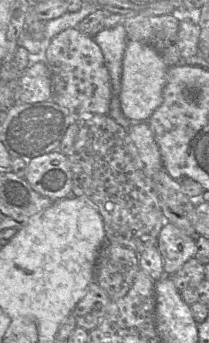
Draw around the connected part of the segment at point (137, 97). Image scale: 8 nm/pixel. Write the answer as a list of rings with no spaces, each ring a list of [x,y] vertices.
[[[134,40],[127,41],[120,79],[120,107],[123,115],[130,122],[147,122],[159,107],[163,98],[168,69],[169,67],[153,47]]]

